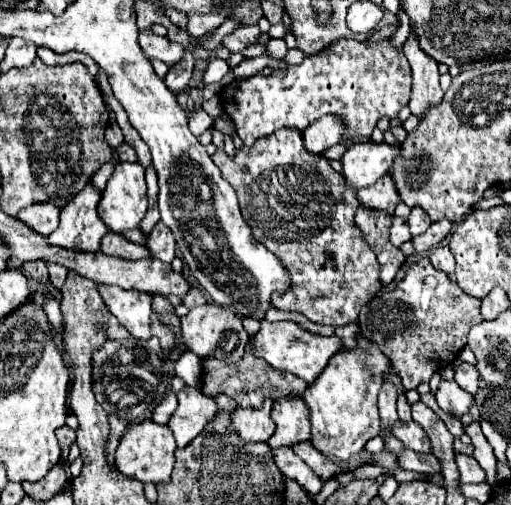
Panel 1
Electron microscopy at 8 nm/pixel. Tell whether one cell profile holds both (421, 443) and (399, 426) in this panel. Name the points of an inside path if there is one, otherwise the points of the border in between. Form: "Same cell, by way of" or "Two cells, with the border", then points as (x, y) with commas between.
Same cell, by way of (407, 438)

